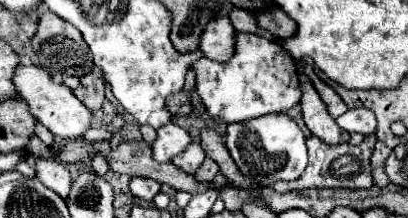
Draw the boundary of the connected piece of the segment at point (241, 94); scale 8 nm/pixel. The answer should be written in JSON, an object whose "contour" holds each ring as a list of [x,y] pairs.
{"contour":[[[234,33],[234,57],[226,63],[198,59],[190,65],[196,73],[196,93],[212,119],[242,123],[268,113],[286,113],[300,101],[300,83],[294,59],[274,41],[256,33]]]}

